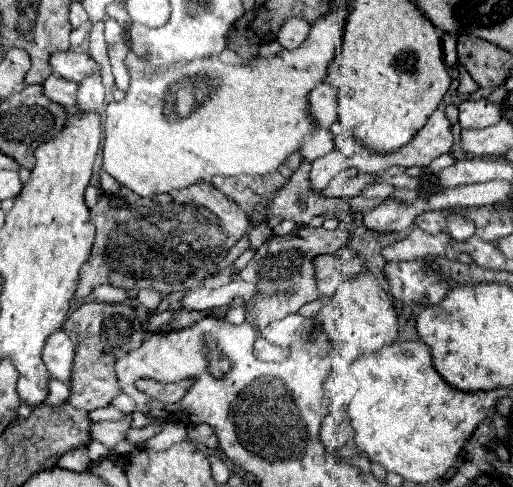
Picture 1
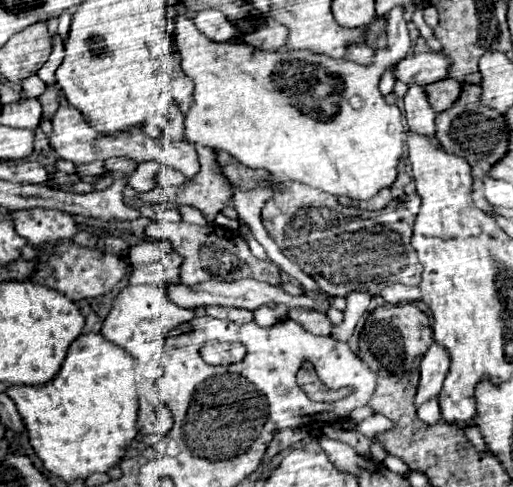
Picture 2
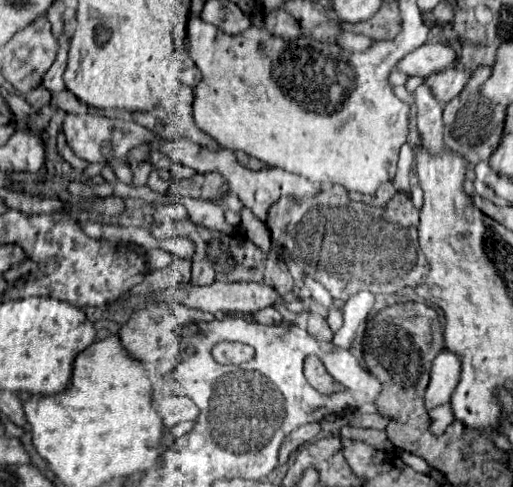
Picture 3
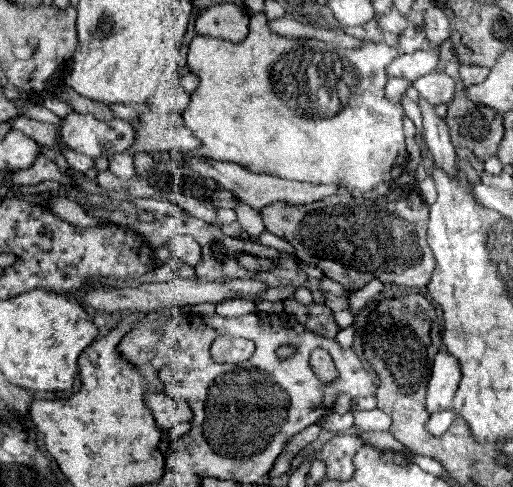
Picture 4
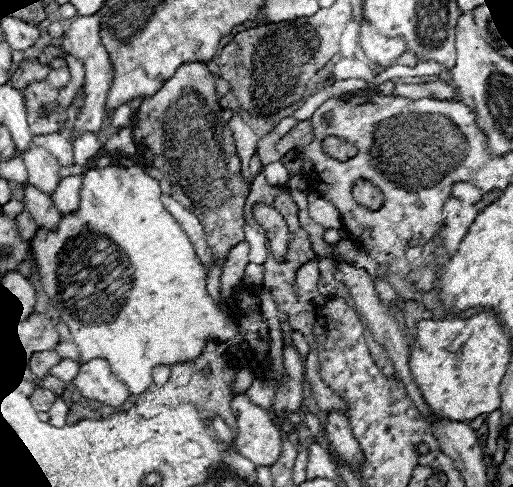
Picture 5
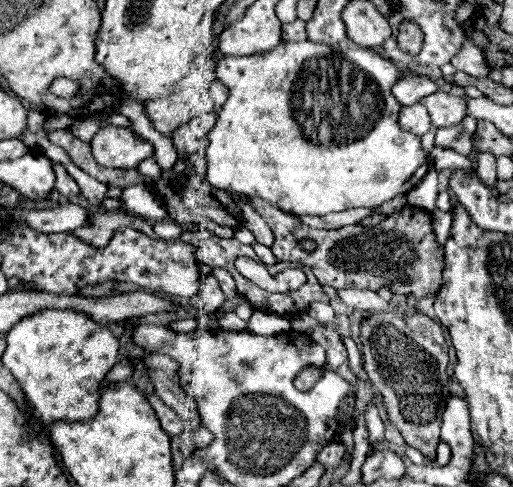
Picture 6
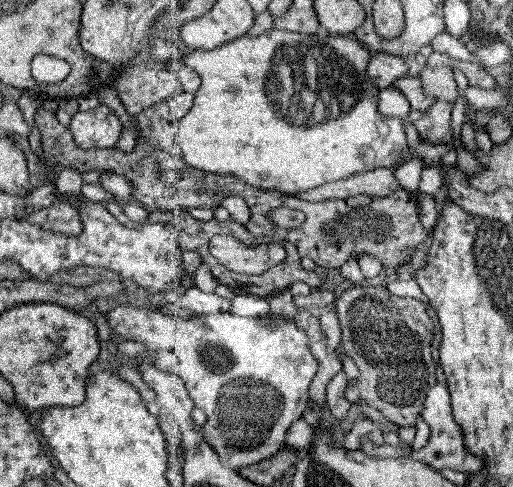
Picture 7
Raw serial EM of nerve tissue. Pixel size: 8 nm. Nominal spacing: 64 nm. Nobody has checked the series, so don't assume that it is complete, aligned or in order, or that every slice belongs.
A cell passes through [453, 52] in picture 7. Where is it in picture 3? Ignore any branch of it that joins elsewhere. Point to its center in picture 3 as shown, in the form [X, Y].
[443, 14]

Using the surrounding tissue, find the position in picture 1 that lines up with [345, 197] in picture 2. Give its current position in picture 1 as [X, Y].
[162, 192]

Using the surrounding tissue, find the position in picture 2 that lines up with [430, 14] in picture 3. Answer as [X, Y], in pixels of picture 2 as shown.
[416, 25]

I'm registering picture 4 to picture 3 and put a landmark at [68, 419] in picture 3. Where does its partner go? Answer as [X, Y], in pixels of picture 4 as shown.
[76, 418]

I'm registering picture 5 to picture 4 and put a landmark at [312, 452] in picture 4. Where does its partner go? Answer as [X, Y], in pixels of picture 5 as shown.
[407, 75]

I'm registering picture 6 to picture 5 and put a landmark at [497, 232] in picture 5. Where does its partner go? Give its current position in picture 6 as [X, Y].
[144, 447]

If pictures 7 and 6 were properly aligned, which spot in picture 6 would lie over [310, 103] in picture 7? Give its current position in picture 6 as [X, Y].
[329, 124]

